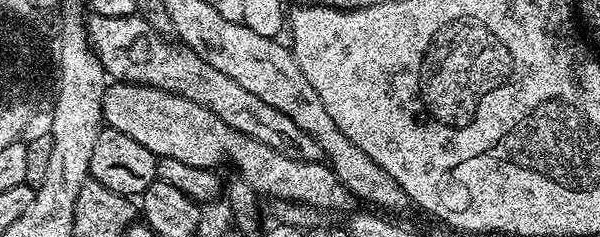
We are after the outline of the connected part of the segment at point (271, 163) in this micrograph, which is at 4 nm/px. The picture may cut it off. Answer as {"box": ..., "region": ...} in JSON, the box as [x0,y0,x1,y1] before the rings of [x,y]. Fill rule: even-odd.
{"box":[103,82,353,213],"region":[[[112,82],[103,95],[103,123],[125,133],[125,137],[133,137],[133,141],[141,141],[156,157],[209,168],[216,166],[215,159],[228,159],[259,197],[268,195],[279,203],[300,203],[320,213],[343,211],[353,202],[351,191],[341,185],[326,162],[282,155],[269,145],[234,131],[209,109],[156,87]]]}

